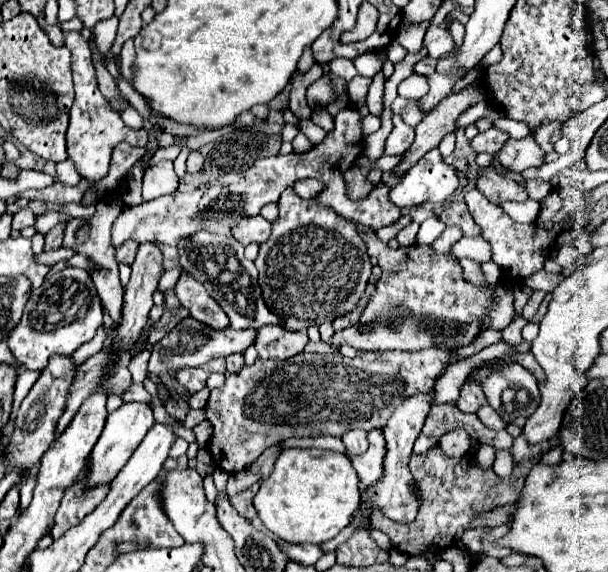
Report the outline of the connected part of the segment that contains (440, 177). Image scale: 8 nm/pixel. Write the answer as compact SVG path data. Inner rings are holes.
M431 149L399 179L389 191L389 199L397 207L413 207L425 201L443 203L457 191L457 187L457 171L441 159L439 149Z

